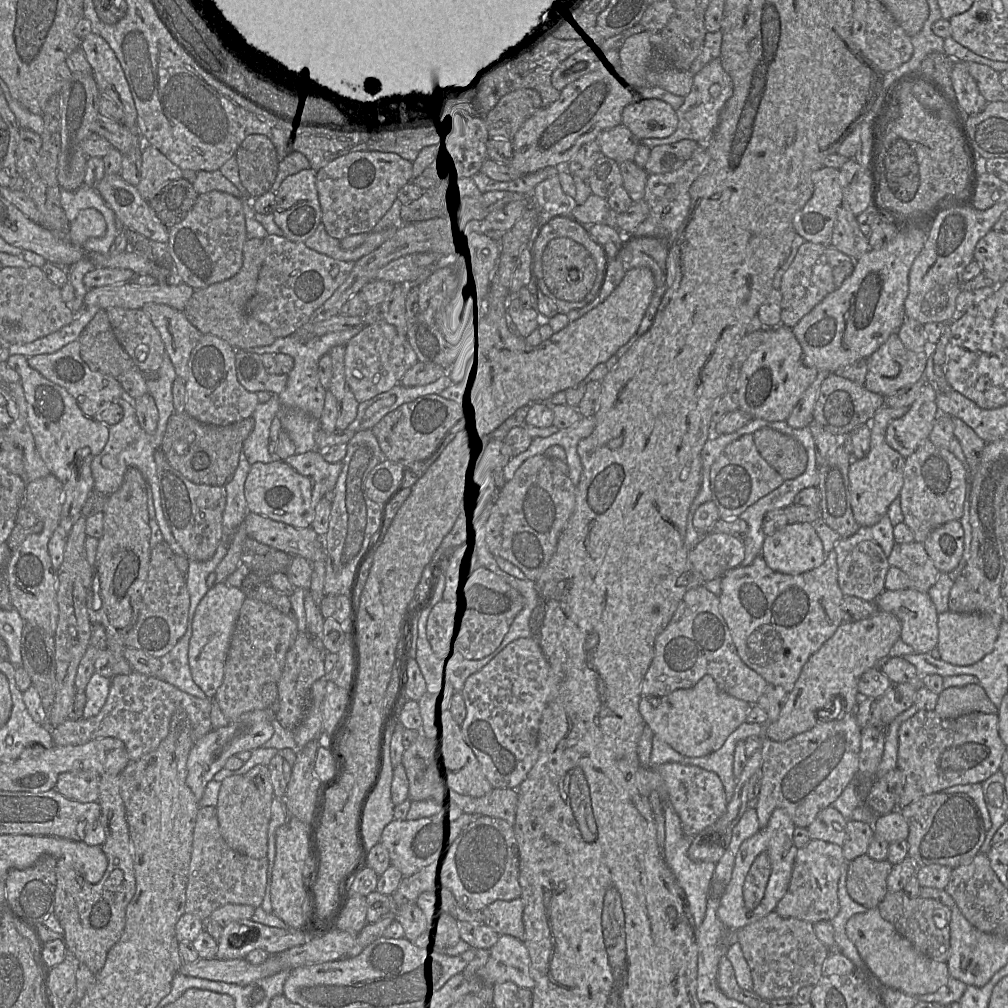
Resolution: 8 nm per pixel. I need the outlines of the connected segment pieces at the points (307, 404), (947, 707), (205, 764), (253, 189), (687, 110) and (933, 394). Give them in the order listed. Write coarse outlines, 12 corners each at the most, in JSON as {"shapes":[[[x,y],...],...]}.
{"shapes":[[[361,329],[277,338],[246,351],[287,354],[294,366],[279,394],[281,407],[320,420],[325,389],[318,362]],[[976,684],[944,689],[934,711],[955,719],[973,712],[998,714]],[[274,712],[244,713],[194,743],[186,784],[199,803],[228,758],[272,737]],[[248,136],[235,156],[252,198],[272,191],[280,161],[267,136]],[[721,57],[694,75],[678,125],[650,149],[683,139],[706,143],[733,94]],[[925,381],[886,443],[905,459],[929,439],[940,413]]]}

